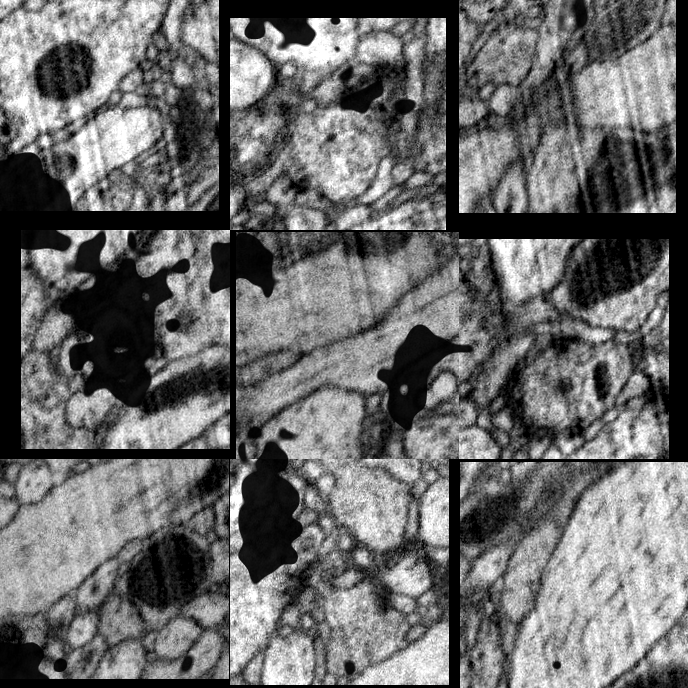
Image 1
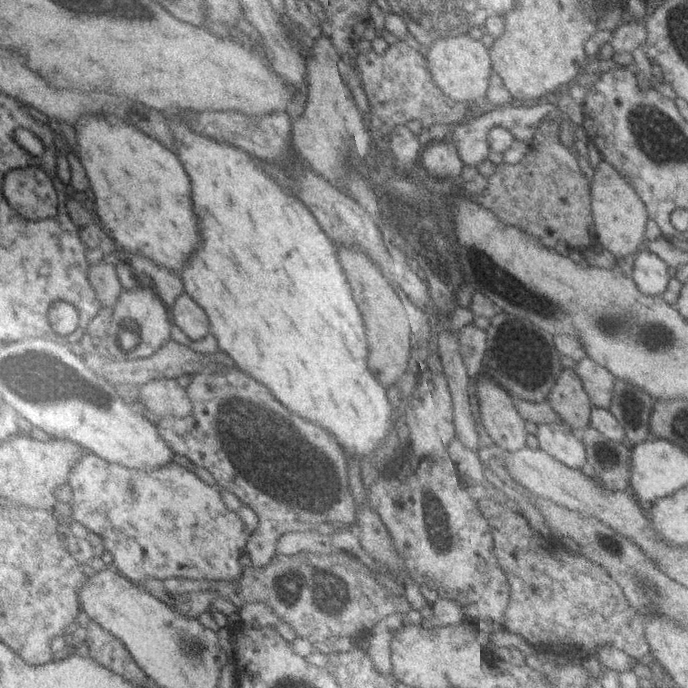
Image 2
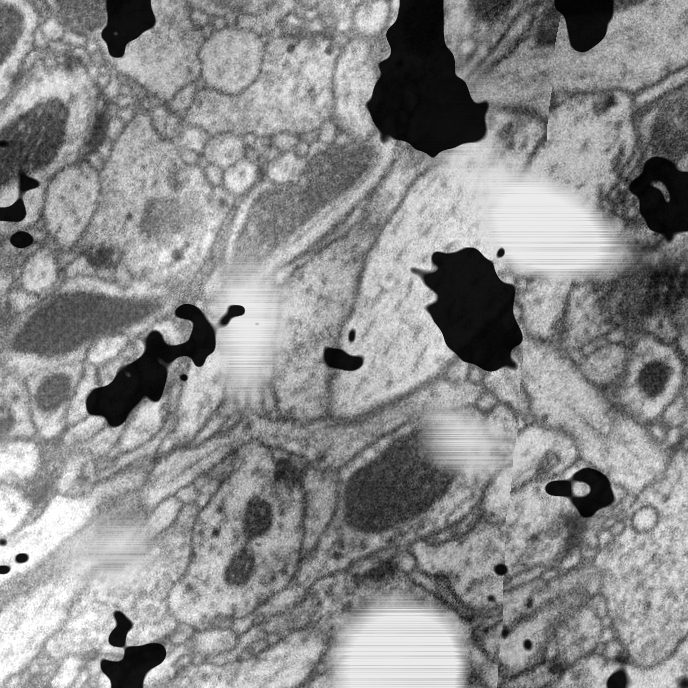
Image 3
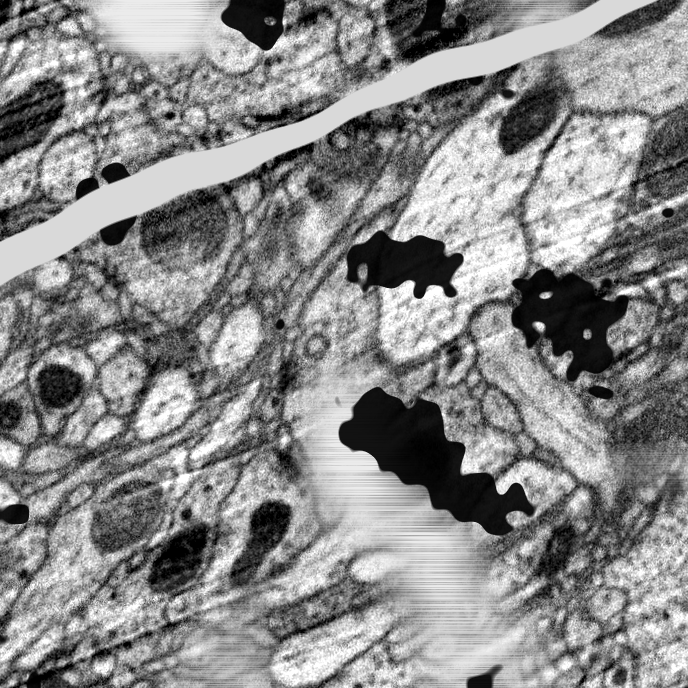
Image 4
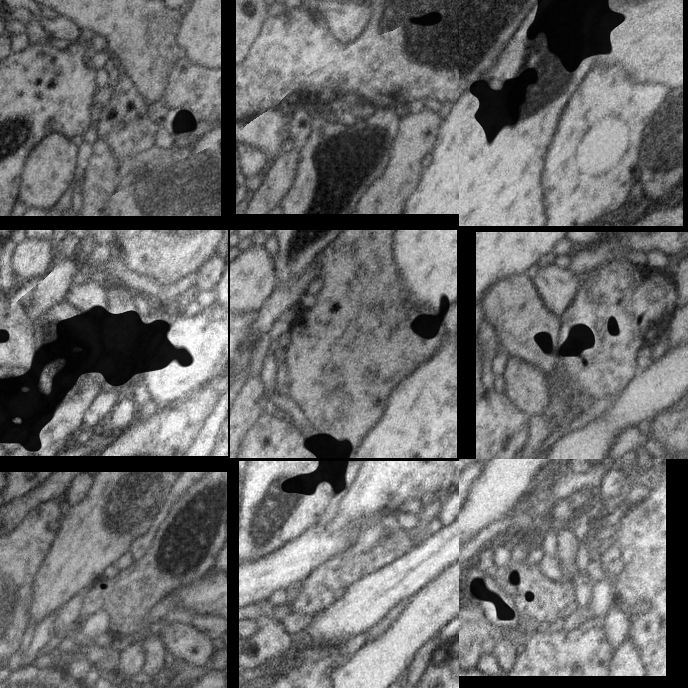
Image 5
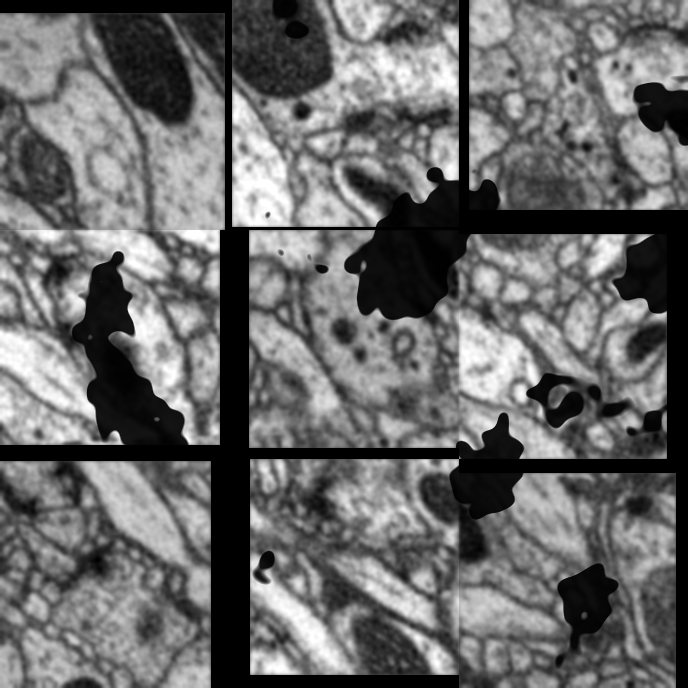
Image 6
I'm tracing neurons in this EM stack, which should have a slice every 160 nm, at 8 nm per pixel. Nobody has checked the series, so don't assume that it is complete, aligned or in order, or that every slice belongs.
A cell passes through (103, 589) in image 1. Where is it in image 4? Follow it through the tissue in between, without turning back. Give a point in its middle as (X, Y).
(78, 425)

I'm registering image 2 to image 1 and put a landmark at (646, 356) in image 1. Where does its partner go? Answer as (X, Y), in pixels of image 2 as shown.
(248, 562)

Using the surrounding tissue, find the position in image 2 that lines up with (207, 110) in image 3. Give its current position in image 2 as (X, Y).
(480, 109)

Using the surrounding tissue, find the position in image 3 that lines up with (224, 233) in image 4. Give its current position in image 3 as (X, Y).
(211, 222)

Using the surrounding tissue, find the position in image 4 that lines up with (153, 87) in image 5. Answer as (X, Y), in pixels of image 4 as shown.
(173, 85)

